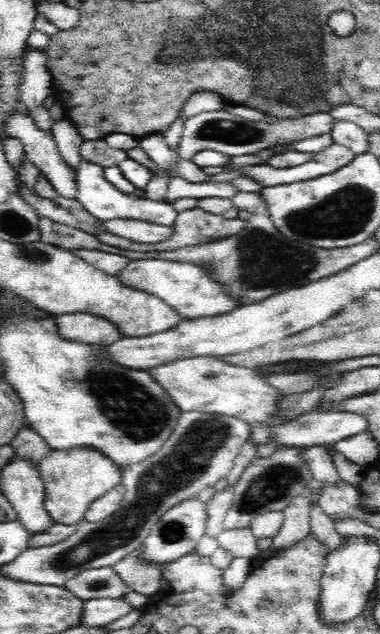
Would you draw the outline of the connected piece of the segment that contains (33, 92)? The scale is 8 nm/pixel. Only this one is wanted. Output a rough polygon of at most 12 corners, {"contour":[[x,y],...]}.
{"contour":[[24,49],[20,100],[38,129],[55,124],[44,99],[52,95],[46,51]]}

